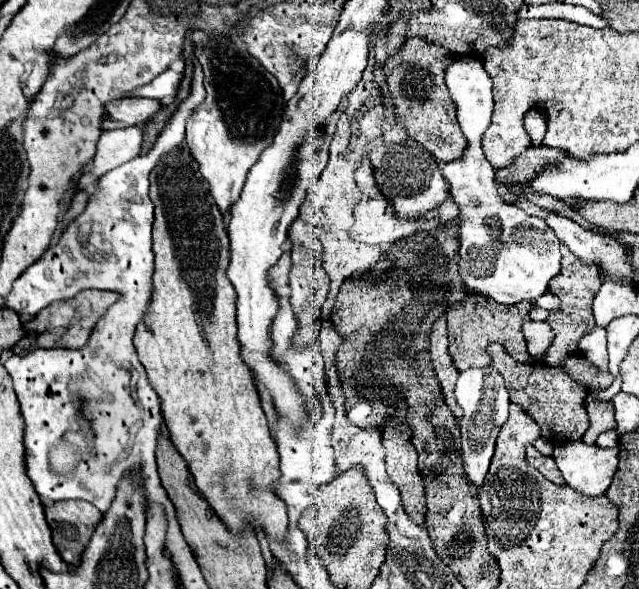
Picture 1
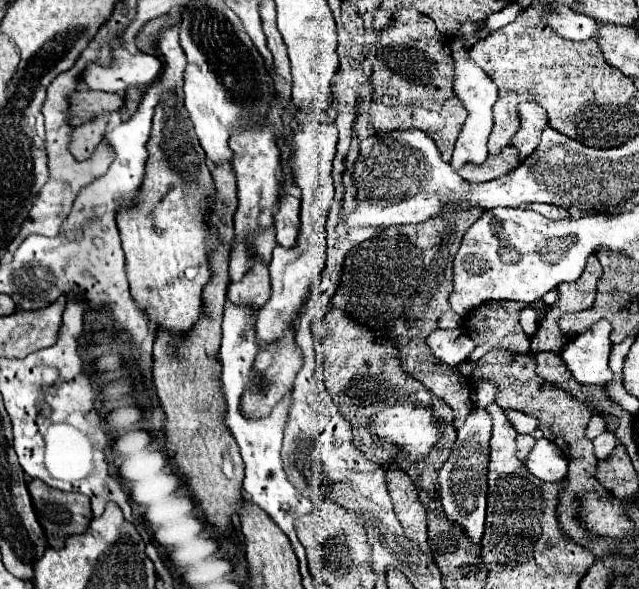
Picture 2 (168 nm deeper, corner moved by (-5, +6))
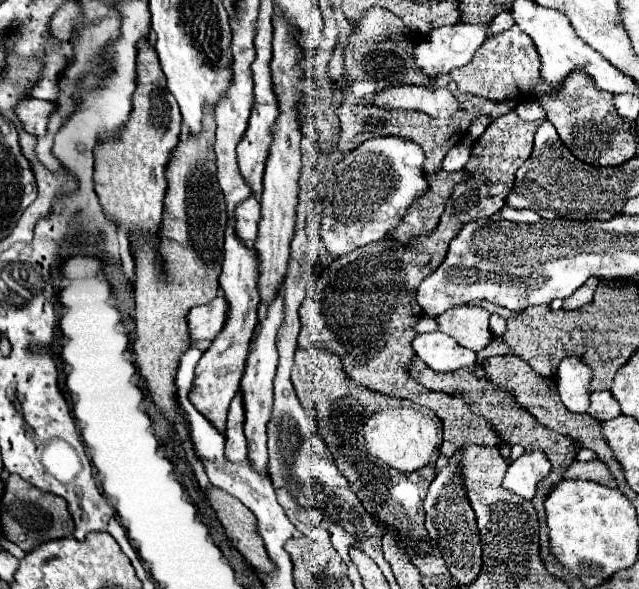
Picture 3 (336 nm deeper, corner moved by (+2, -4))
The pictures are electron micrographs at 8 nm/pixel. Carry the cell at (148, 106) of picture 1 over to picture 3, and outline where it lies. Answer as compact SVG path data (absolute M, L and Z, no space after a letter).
M20 100L14 106L14 114L22 124L22 130L34 136L44 136L46 134L46 120L48 114L54 110L54 104L48 100Z

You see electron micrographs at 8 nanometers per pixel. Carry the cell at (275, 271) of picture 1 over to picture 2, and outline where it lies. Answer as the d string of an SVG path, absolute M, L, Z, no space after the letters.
M254 262L250 270L239 282L229 284L229 300L231 302L249 302L251 306L261 308L271 296L271 280L269 269L260 262Z

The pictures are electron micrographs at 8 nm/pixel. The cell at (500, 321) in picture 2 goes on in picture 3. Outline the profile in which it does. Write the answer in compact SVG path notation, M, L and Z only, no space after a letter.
M496 336L496 340L492 340L492 344L488 348L484 348L484 352L478 352L478 362L490 356L502 356L508 354L508 346L504 346L504 340L500 336Z

